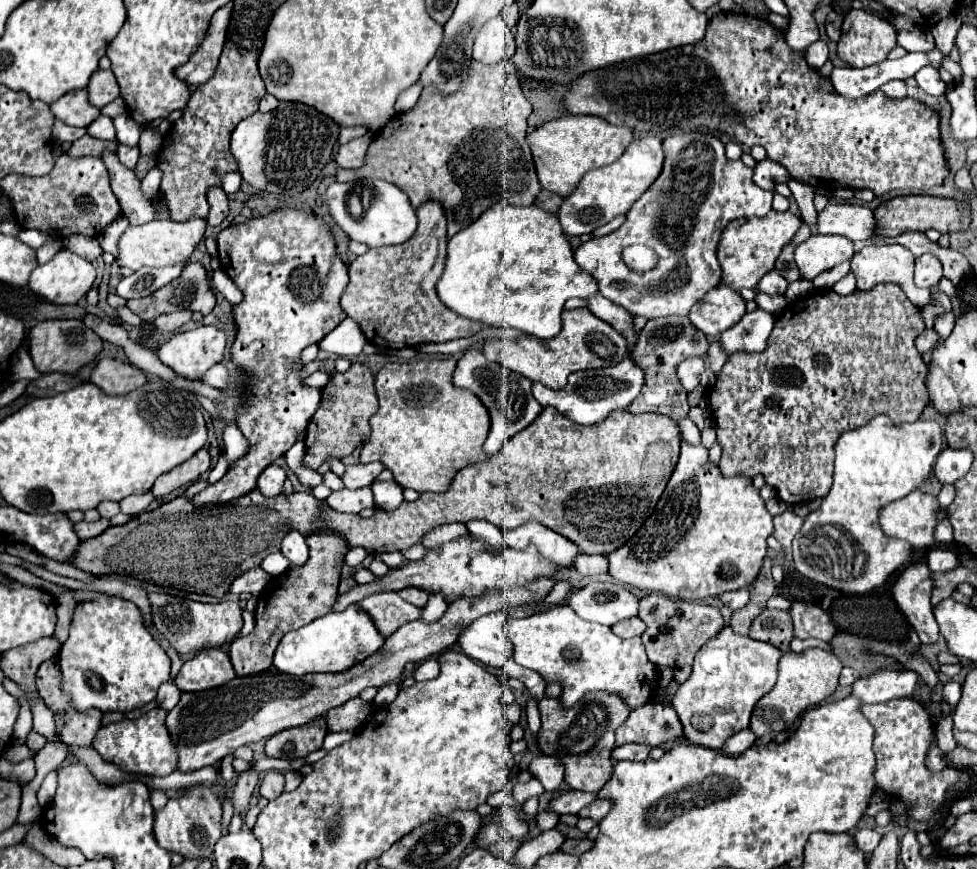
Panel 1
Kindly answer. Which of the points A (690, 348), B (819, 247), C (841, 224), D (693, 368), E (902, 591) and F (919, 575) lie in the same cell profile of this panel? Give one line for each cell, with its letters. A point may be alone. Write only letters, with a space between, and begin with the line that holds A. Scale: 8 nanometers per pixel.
A
B
C
D
E F

